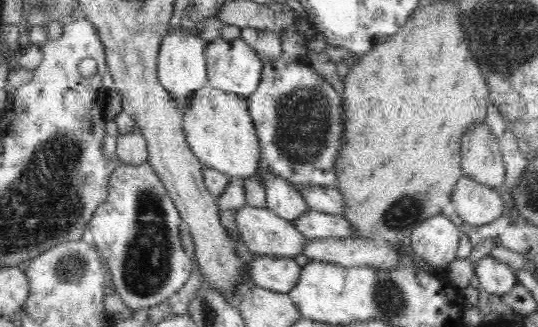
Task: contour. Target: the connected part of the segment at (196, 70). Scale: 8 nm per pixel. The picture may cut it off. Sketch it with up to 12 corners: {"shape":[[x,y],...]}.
{"shape":[[171,28],[158,79],[185,108],[209,85],[207,43]]}

